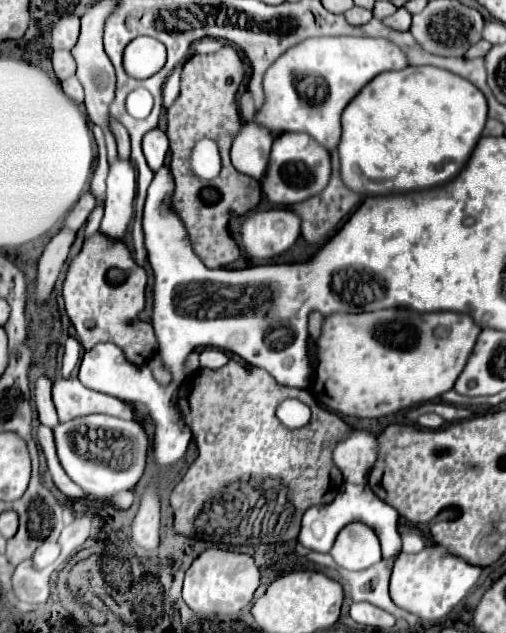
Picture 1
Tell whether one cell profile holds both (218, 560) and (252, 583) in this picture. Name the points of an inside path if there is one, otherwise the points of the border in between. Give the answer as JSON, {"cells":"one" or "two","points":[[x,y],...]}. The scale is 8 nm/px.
{"cells":"one","points":[[235,577]]}

